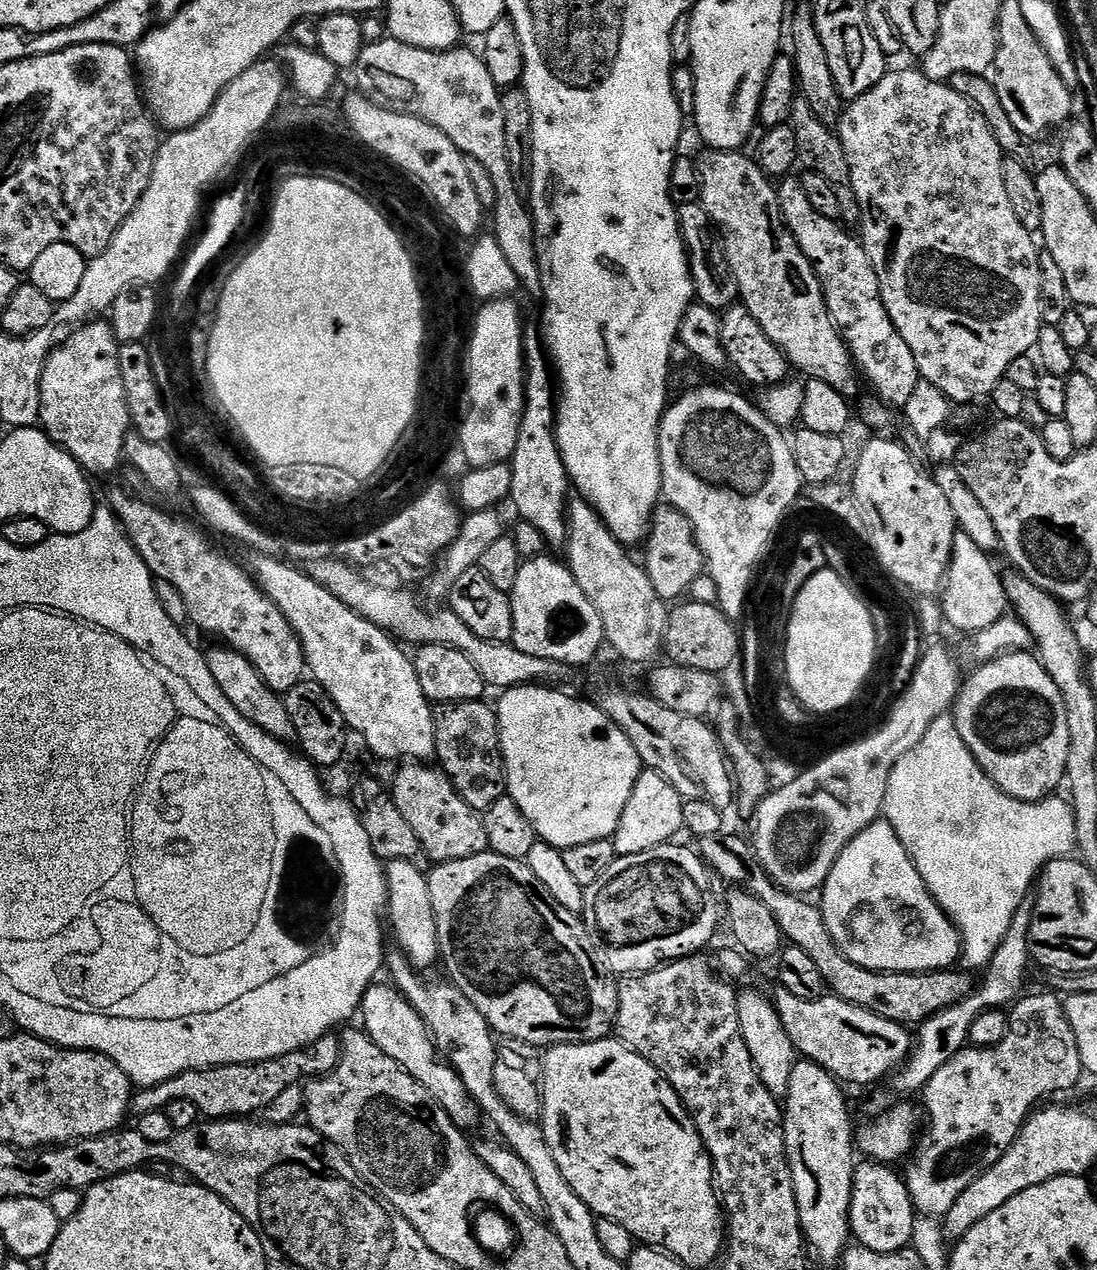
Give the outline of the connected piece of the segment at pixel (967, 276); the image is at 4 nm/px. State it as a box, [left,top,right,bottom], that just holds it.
[838,68,1042,406]

